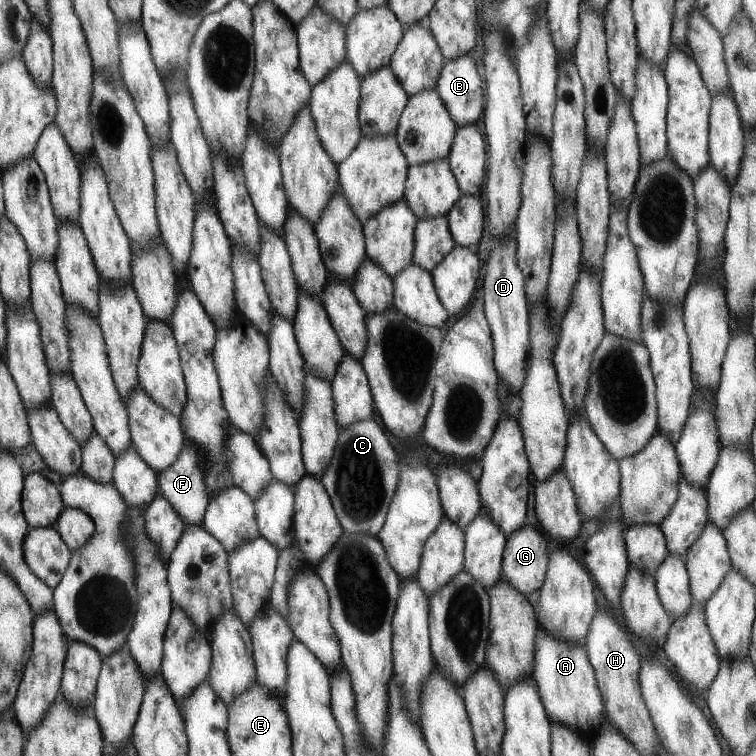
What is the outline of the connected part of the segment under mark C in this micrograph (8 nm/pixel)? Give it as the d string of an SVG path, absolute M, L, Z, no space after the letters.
M373 418L338 429L333 454L319 480L343 531L377 536L397 486L397 463L398 458L389 444L389 438Z

